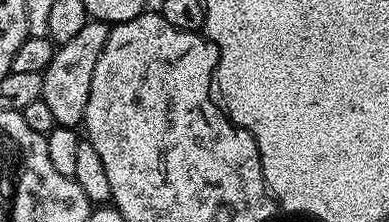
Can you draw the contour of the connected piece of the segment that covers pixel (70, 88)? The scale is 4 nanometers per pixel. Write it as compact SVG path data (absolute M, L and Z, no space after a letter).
M88 20L78 36L73 36L69 44L56 49L53 60L44 68L41 98L50 109L56 126L79 128L84 125L89 104L89 88L93 84L93 68L97 68L97 60L105 48L105 40L110 31L111 26L108 23Z

